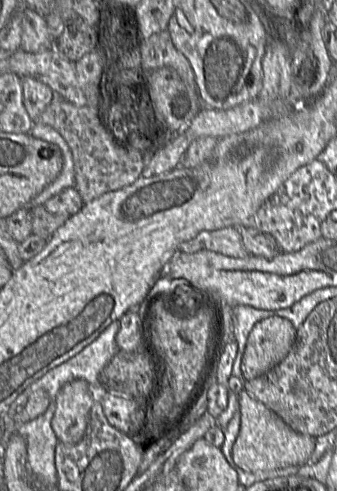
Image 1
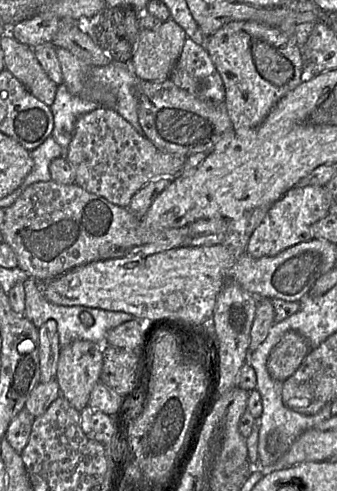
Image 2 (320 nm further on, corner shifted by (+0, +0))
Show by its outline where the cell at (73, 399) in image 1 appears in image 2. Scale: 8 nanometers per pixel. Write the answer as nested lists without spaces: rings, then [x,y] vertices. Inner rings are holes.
[[[76,340],[60,348],[55,380],[60,395],[79,412],[88,405],[90,393],[100,380],[102,346]]]

